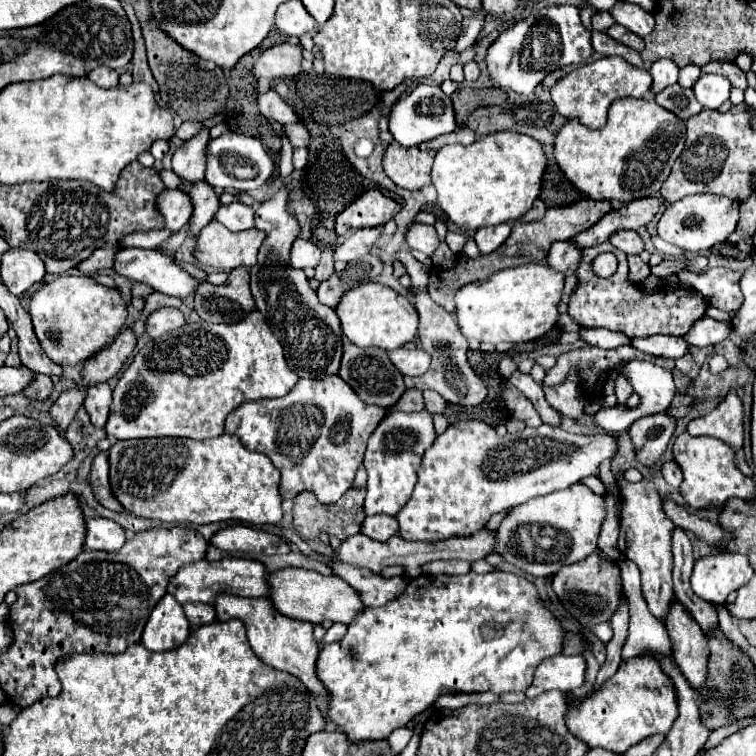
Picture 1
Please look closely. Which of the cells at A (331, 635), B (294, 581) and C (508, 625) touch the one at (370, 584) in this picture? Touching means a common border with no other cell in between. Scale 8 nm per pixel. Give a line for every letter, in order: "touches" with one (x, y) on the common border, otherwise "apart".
A: apart
B: touches (353, 588)
C: touches (392, 600)

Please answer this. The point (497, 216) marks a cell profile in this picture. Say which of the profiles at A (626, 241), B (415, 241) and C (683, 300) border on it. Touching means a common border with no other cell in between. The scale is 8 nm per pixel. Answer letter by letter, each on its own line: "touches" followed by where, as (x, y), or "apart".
A: apart
B: apart
C: apart

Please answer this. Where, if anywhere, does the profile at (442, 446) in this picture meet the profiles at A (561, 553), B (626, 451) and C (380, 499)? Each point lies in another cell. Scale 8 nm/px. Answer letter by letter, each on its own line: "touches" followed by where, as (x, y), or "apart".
A: touches (545, 494)
B: touches (617, 446)
C: touches (416, 475)

